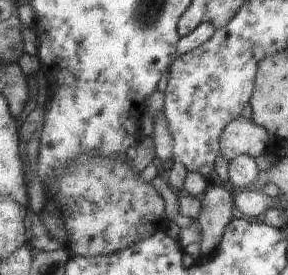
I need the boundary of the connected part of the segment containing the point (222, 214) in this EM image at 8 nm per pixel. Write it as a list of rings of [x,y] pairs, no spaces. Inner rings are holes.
[[[211,185],[199,199],[201,213],[196,221],[201,233],[201,258],[207,259],[217,252],[225,227],[237,213],[231,195],[219,185]]]

